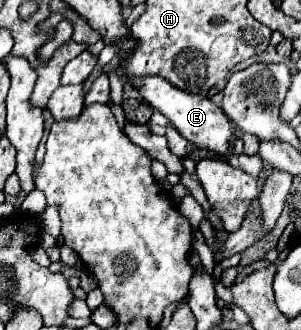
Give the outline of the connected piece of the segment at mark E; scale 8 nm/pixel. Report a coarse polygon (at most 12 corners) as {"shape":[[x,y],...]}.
{"shape":[[161,76],[129,84],[197,148],[223,156],[233,128],[207,96]]}

